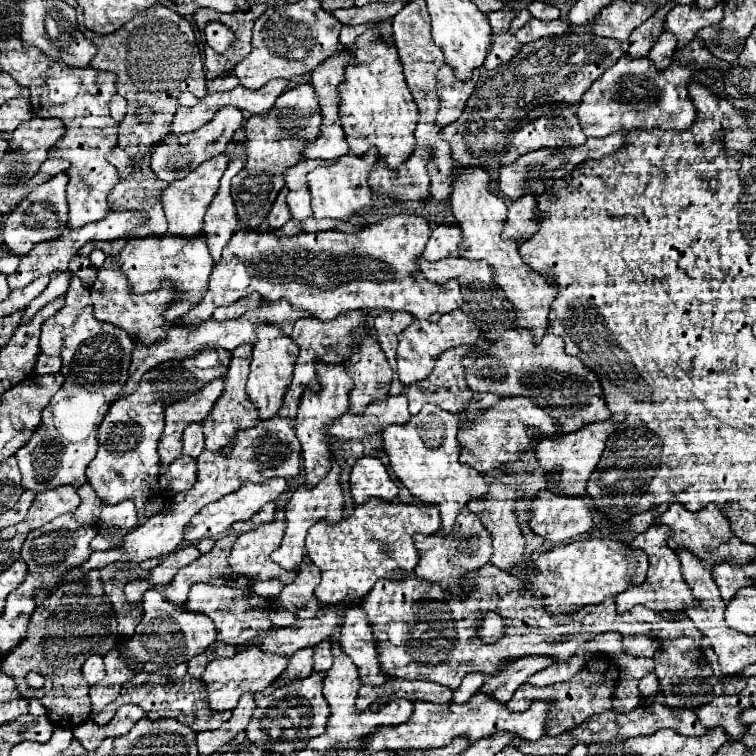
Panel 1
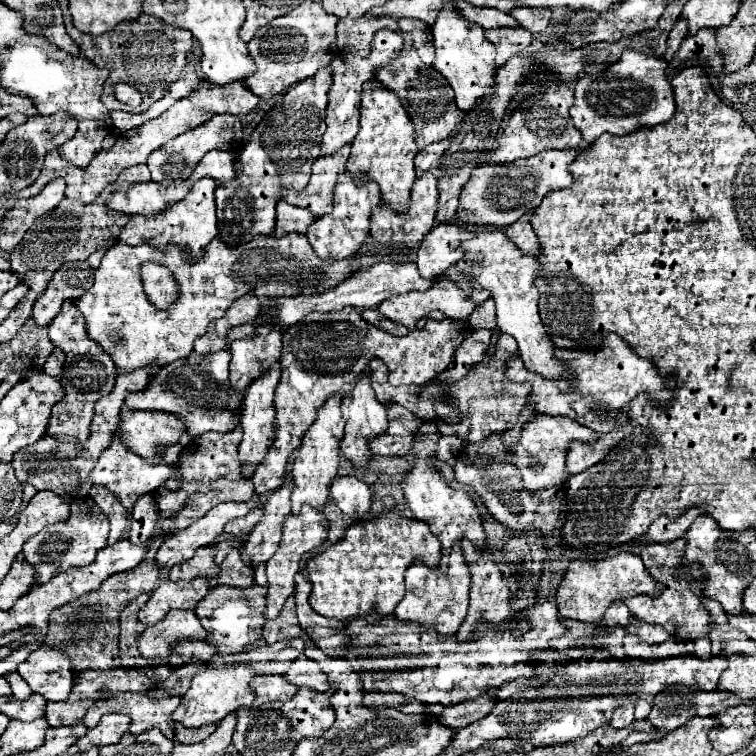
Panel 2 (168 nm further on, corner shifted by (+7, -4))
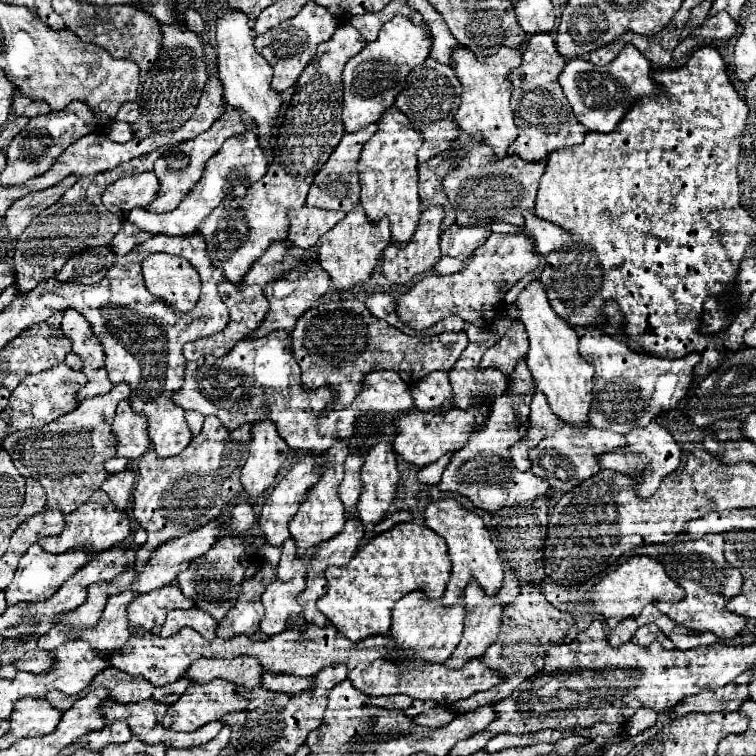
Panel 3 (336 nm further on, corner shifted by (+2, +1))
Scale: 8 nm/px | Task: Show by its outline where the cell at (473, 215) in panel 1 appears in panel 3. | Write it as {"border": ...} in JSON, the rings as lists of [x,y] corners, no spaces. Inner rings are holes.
{"border":[[[531,282],[521,294],[519,300],[515,302],[515,308],[519,312],[519,318],[529,334],[529,352],[527,352],[527,368],[533,374],[535,386],[541,394],[547,396],[551,412],[561,422],[567,422],[575,428],[587,428],[591,426],[589,422],[589,410],[593,402],[593,376],[595,370],[591,364],[581,358],[579,354],[579,336],[575,328],[571,328],[563,318],[559,318],[549,300],[543,284]]]}

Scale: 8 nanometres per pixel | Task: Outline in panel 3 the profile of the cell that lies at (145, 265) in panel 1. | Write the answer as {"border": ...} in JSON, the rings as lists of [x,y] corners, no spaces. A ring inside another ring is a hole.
{"border":[[[245,132],[239,136],[233,136],[229,140],[225,140],[223,148],[219,154],[215,154],[205,170],[201,180],[197,182],[197,186],[181,200],[181,204],[167,214],[155,214],[149,212],[145,208],[135,208],[129,214],[129,222],[133,222],[135,226],[149,230],[151,234],[165,234],[165,236],[193,236],[197,230],[197,224],[213,210],[221,204],[221,200],[227,196],[227,192],[231,192],[233,188],[233,180],[239,180],[239,190],[247,190],[251,184],[255,184],[255,180],[263,178],[267,172],[267,156],[261,152],[257,136],[253,132]]]}

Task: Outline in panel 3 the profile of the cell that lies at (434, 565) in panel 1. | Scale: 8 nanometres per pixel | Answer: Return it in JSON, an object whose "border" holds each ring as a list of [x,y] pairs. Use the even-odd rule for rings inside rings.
{"border":[[[411,592],[411,594],[403,596],[393,608],[391,632],[389,632],[389,636],[395,640],[397,654],[389,654],[385,658],[397,662],[399,654],[401,654],[403,668],[409,668],[411,664],[415,664],[415,666],[443,664],[461,640],[463,618],[465,618],[463,596],[459,596],[457,604],[451,608],[437,604],[437,600],[427,600],[427,596],[423,596],[423,592]]]}

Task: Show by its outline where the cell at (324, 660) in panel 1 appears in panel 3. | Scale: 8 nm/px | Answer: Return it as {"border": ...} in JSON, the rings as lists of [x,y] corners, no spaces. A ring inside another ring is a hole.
{"border":[[[263,672],[261,688],[271,690],[271,692],[283,692],[283,694],[299,694],[299,692],[305,692],[311,688],[311,678]]]}

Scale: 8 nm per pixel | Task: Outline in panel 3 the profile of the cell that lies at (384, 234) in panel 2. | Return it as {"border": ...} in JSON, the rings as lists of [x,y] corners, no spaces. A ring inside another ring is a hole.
{"border":[[[431,206],[431,208],[423,210],[417,232],[407,246],[397,248],[393,242],[389,242],[389,246],[383,250],[383,274],[387,280],[391,280],[393,284],[399,284],[399,286],[407,286],[415,276],[433,268],[435,260],[439,260],[439,228],[441,228],[443,218],[445,218],[443,208]]]}

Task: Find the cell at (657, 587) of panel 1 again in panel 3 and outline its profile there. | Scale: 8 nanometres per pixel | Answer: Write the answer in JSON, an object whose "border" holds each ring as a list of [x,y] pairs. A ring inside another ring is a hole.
{"border":[[[707,534],[701,540],[689,540],[689,542],[679,542],[671,546],[671,552],[661,556],[663,566],[667,566],[667,574],[679,582],[679,586],[687,592],[687,596],[677,602],[677,604],[661,604],[657,602],[655,606],[667,614],[673,622],[687,626],[691,630],[699,632],[713,632],[717,638],[735,638],[741,634],[749,620],[745,616],[731,614],[727,610],[727,600],[731,596],[737,596],[743,586],[743,576],[737,568],[731,568],[723,556],[723,540],[721,534]]]}

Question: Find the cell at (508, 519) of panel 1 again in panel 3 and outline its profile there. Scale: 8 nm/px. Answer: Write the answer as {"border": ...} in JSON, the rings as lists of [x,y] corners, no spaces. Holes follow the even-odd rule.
{"border":[[[471,582],[465,588],[465,620],[463,638],[451,658],[445,662],[447,668],[461,668],[467,660],[481,658],[485,648],[497,640],[501,628],[503,606],[497,596],[487,596],[479,584]]]}

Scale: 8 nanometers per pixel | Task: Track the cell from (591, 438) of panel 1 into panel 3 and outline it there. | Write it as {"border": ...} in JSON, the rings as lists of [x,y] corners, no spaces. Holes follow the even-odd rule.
{"border":[[[651,422],[647,428],[635,427],[629,434],[625,435],[625,438],[629,446],[623,450],[599,456],[599,464],[601,464],[601,468],[609,468],[609,470],[621,472],[625,476],[631,476],[637,482],[637,486],[635,486],[637,496],[649,498],[659,488],[663,478],[679,466],[681,446],[675,442],[671,432],[665,430],[663,426],[659,426],[657,422]]]}

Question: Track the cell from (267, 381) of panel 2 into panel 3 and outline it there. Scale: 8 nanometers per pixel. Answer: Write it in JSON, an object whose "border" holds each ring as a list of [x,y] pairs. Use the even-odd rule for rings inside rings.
{"border":[[[263,420],[253,424],[253,440],[249,448],[249,458],[241,470],[241,484],[247,496],[257,500],[275,482],[279,468],[287,460],[289,446],[277,434],[273,422]]]}

